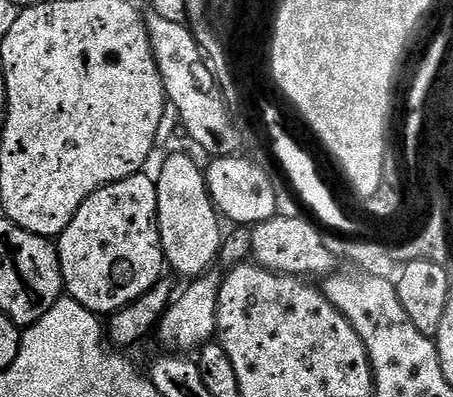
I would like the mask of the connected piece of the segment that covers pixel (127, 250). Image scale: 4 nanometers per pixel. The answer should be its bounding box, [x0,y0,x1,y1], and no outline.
[58,172,166,316]

